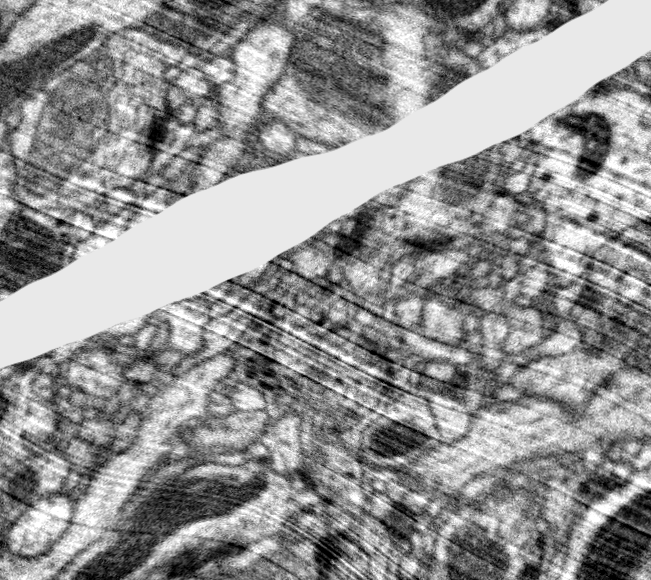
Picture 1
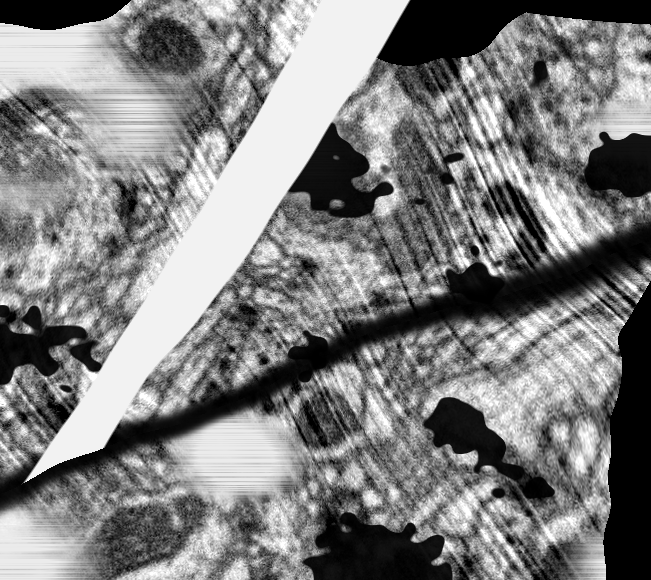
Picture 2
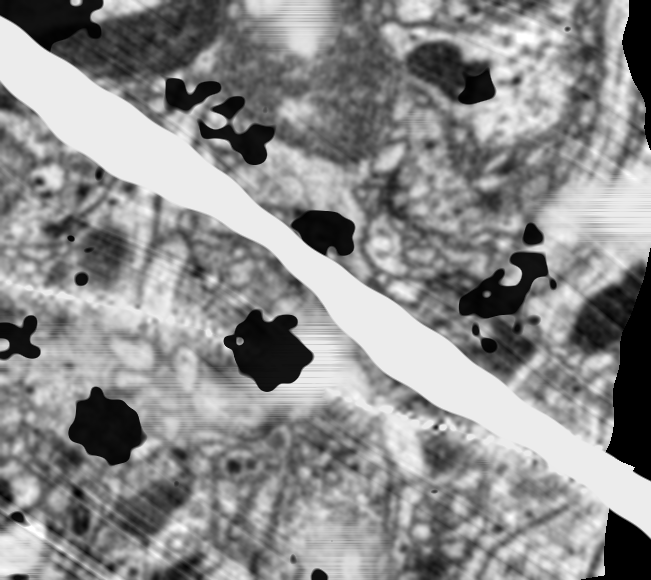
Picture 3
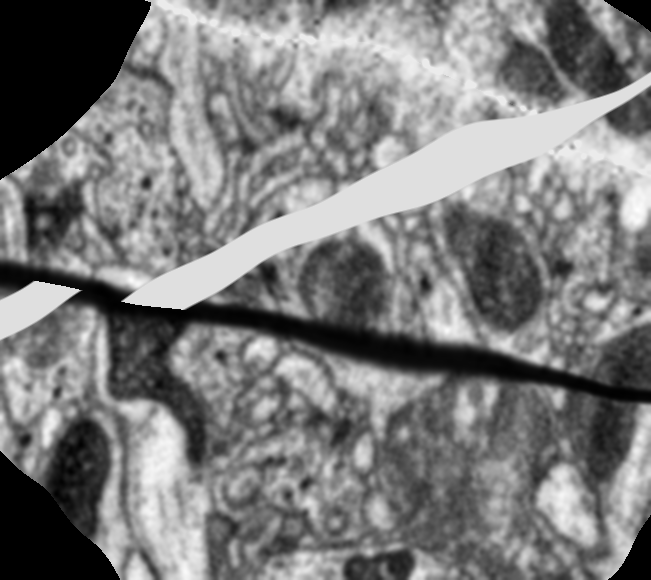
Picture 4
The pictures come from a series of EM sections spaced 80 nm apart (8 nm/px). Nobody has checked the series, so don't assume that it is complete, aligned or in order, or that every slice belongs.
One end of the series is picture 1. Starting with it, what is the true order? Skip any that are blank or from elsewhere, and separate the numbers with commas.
1, 2, 3, 4

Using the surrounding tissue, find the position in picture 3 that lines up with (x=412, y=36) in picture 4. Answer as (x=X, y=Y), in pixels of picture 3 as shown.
(x=45, y=392)

